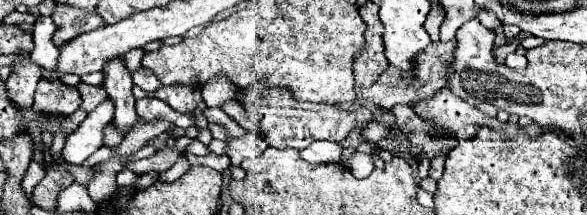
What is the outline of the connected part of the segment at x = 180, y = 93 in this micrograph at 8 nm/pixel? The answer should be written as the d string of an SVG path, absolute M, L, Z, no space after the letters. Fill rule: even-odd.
M172 84L172 86L162 86L156 92L142 92L136 86L132 88L133 96L136 98L160 98L166 104L170 104L176 112L192 112L198 102L202 100L202 88L200 86L182 86L182 84Z

